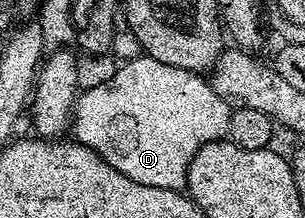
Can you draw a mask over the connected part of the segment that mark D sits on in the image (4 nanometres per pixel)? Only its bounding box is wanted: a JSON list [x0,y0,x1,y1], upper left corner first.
[70,60,233,191]

